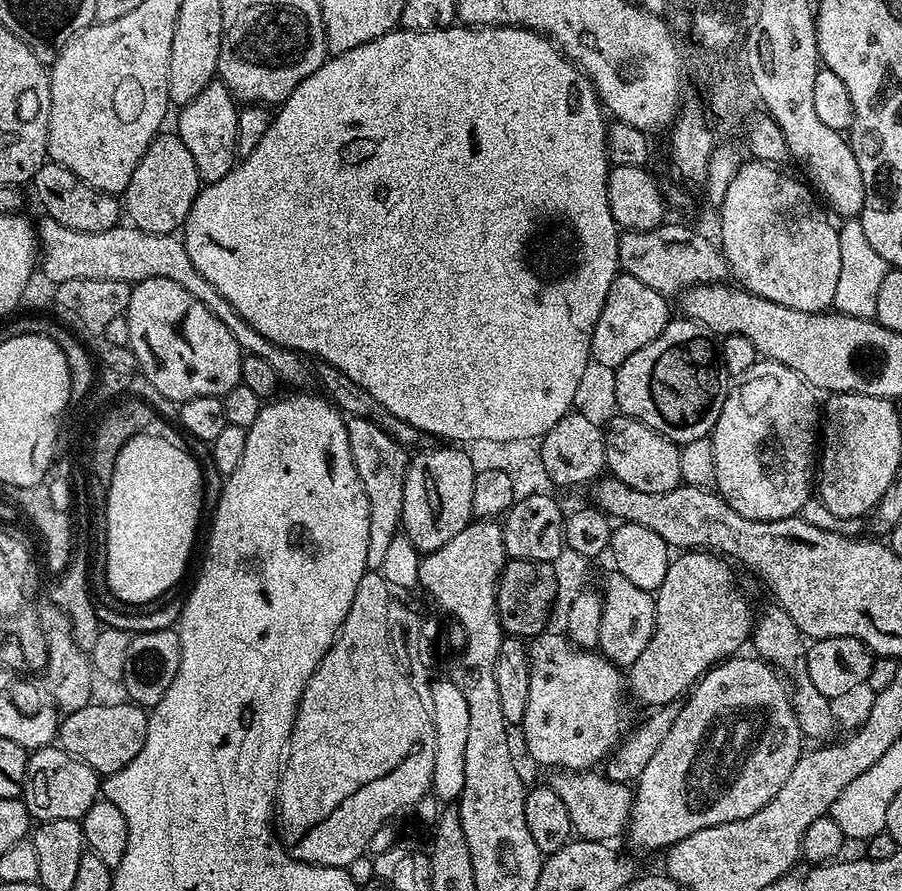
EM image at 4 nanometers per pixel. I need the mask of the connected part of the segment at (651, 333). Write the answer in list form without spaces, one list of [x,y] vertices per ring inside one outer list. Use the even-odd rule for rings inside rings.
[[[617,274],[610,286],[610,294],[606,294],[606,302],[602,306],[602,314],[598,314],[598,322],[592,335],[591,359],[602,362],[602,366],[618,369],[634,350],[642,350],[668,325],[669,301],[658,290],[650,290],[646,282],[638,282],[638,278]]]

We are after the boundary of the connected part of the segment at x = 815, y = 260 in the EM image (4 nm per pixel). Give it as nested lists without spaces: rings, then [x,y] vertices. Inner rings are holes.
[[[745,159],[727,187],[718,215],[720,240],[729,273],[739,287],[755,296],[790,306],[803,312],[826,312],[834,305],[834,290],[838,286],[838,270],[842,270],[842,254],[838,250],[838,228],[803,179],[795,180],[775,164]]]

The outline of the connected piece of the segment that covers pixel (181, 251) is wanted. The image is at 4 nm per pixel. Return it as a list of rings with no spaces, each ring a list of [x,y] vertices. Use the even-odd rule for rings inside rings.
[[[47,214],[41,215],[39,224],[35,225],[38,241],[38,268],[49,280],[49,285],[55,286],[66,282],[70,278],[106,278],[109,282],[126,282],[127,284],[140,284],[150,278],[170,278],[170,282],[178,282],[182,290],[194,294],[206,310],[210,310],[220,319],[222,326],[230,330],[234,342],[238,342],[241,353],[262,358],[274,370],[277,381],[289,384],[292,390],[312,390],[317,387],[316,368],[307,355],[295,352],[293,348],[278,346],[258,334],[222,294],[218,294],[214,282],[202,278],[198,270],[194,270],[194,262],[190,254],[186,254],[186,246],[179,235],[150,234],[146,230],[135,226],[117,226],[101,232],[83,232],[70,230],[62,226]]]

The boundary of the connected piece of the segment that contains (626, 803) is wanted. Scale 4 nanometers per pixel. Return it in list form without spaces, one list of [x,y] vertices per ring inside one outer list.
[[[560,770],[550,780],[550,786],[566,802],[570,810],[570,822],[573,833],[585,840],[612,842],[615,836],[625,835],[628,819],[632,816],[634,792],[627,783],[610,781],[596,770],[570,772]]]

